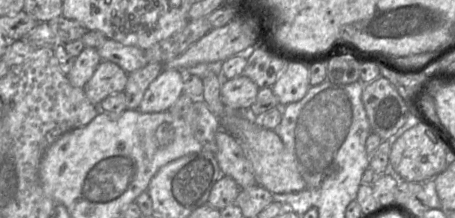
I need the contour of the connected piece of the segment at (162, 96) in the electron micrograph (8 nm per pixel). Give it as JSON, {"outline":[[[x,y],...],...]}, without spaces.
{"outline":[[[164,68],[150,83],[138,110],[143,113],[168,111],[183,93],[184,72],[175,68]]]}

